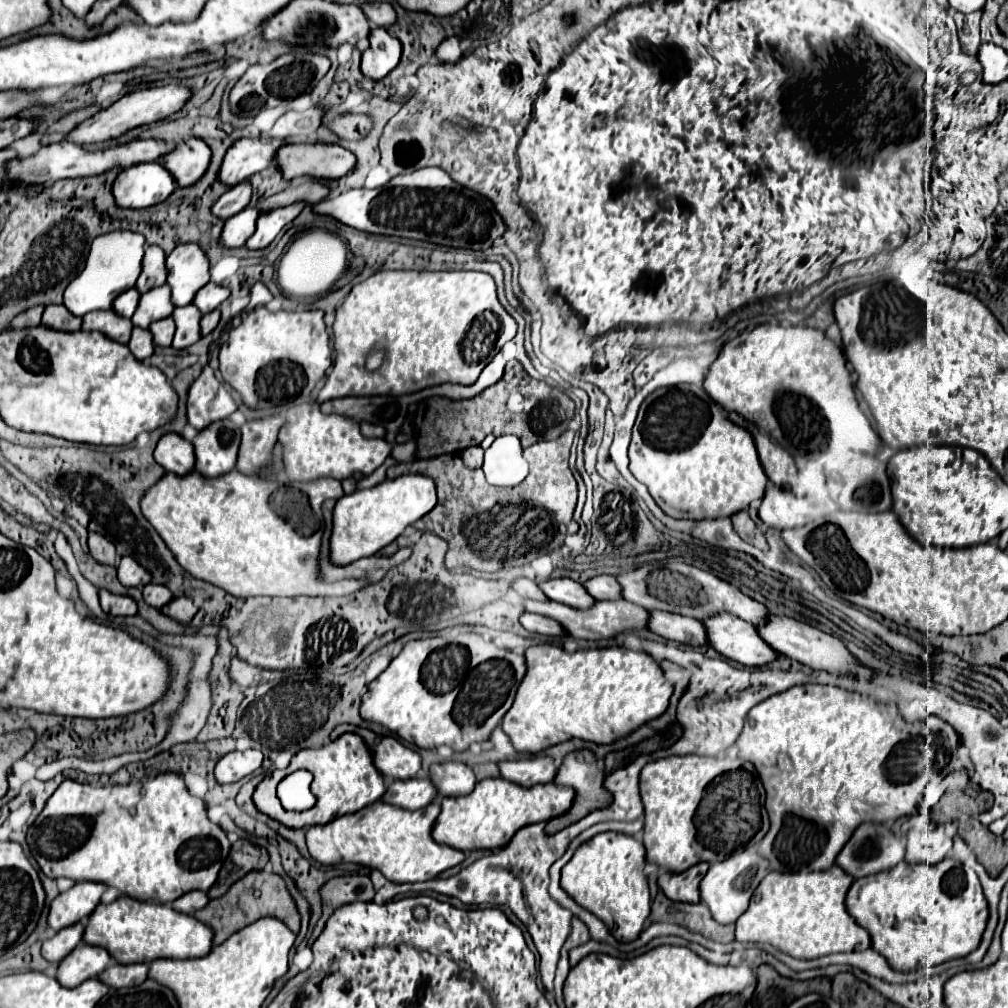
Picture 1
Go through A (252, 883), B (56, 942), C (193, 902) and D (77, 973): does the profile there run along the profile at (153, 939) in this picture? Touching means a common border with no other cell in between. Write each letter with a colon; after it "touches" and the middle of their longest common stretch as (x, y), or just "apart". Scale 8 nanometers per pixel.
A: touches (208, 926)
B: touches (84, 933)
C: touches (182, 912)
D: touches (101, 946)

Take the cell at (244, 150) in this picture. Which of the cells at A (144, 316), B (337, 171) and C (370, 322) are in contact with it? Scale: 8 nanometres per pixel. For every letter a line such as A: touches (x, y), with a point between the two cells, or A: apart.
A: apart
B: touches (279, 153)
C: apart

